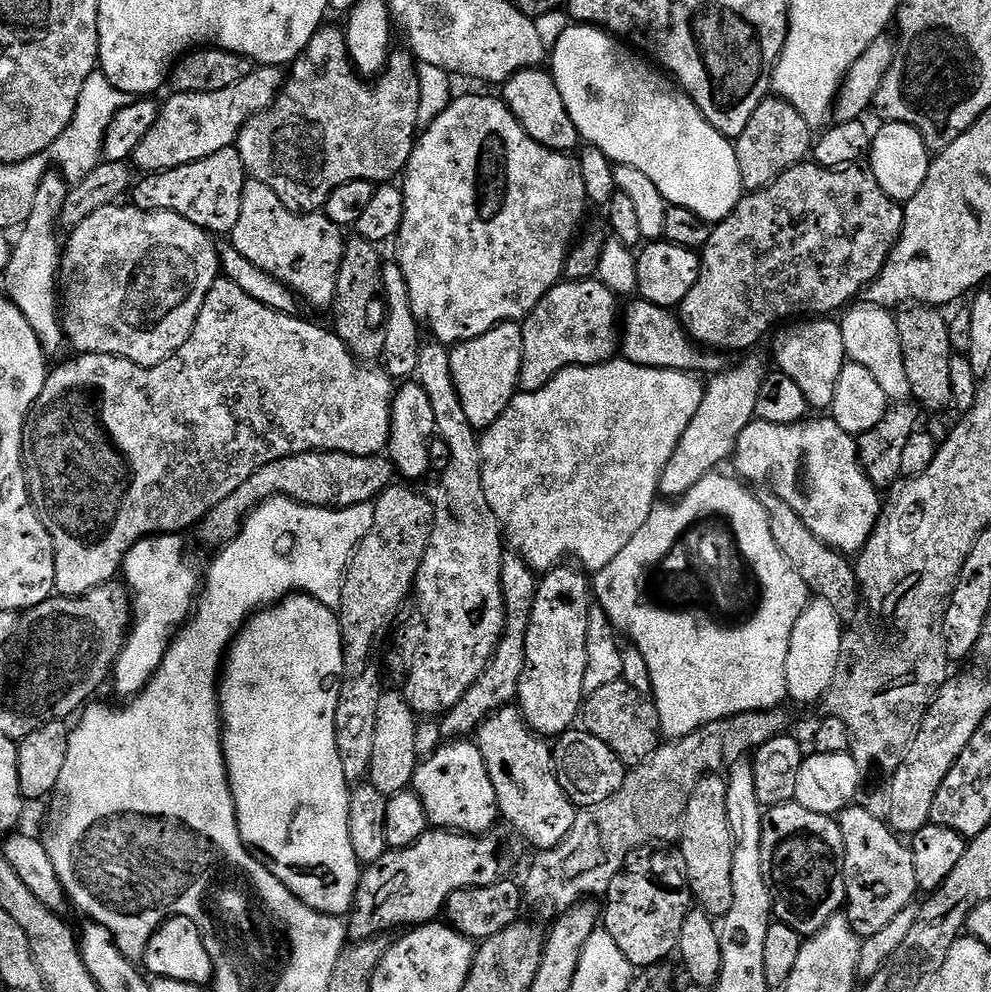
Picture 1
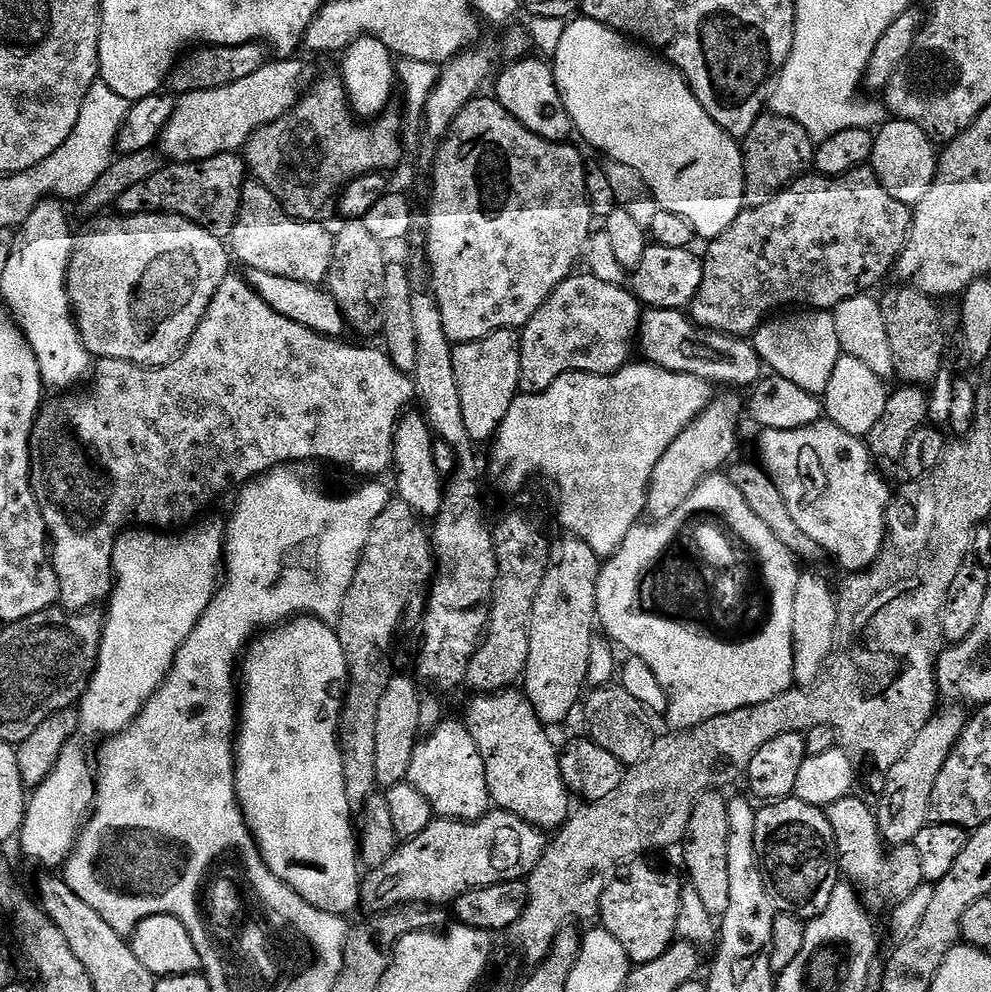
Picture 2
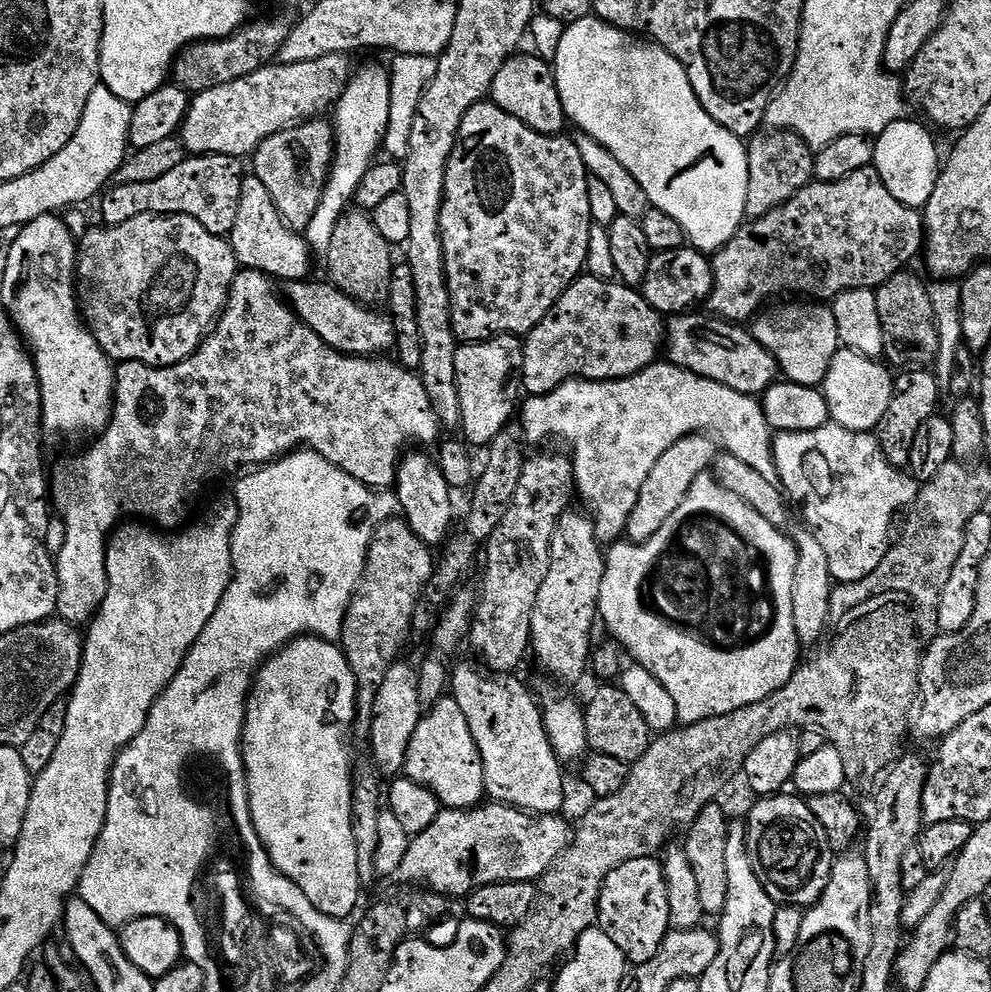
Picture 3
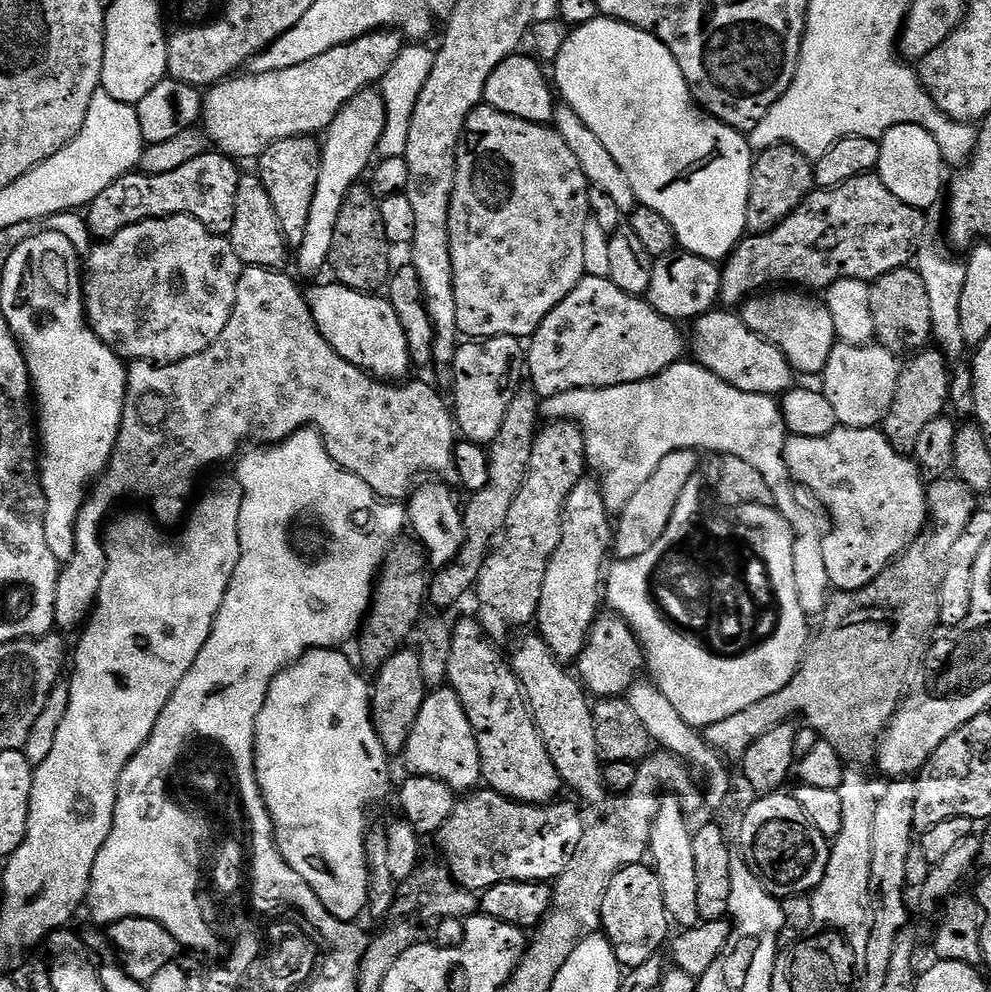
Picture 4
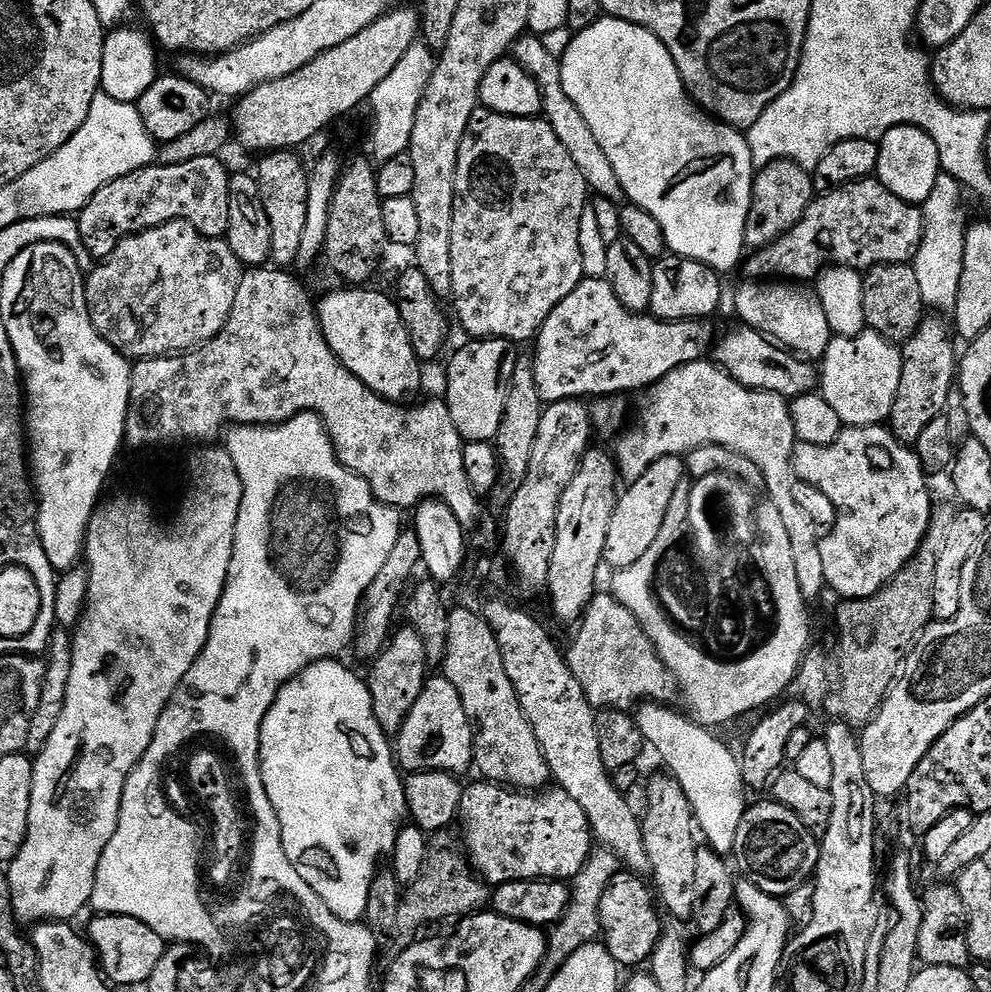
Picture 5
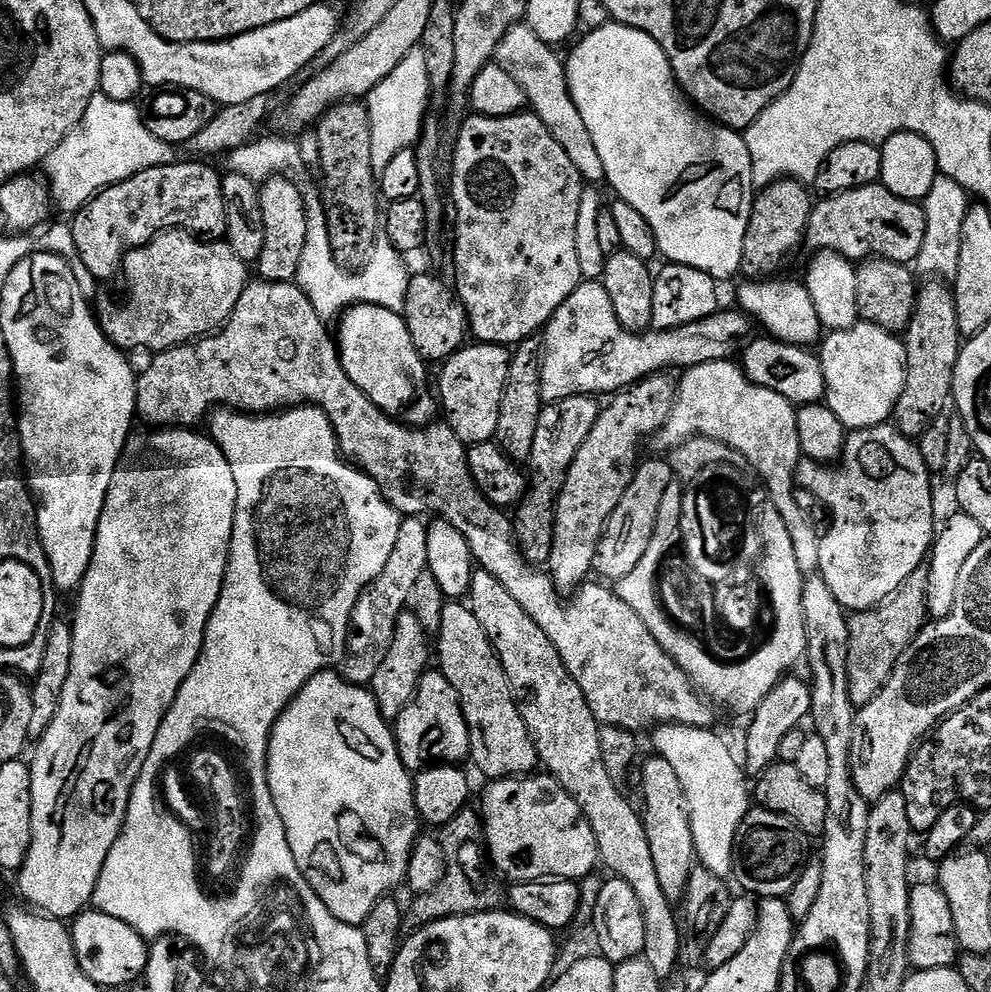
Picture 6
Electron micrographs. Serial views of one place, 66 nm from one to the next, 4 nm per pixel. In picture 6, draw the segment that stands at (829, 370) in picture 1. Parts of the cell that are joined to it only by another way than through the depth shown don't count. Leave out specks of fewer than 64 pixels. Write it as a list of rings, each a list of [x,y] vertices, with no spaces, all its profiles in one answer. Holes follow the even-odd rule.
[[[765,278],[759,282],[744,282],[740,288],[739,311],[747,312],[759,327],[761,324],[771,339],[780,340],[784,344],[819,345],[822,340],[822,325],[807,283],[780,279]]]

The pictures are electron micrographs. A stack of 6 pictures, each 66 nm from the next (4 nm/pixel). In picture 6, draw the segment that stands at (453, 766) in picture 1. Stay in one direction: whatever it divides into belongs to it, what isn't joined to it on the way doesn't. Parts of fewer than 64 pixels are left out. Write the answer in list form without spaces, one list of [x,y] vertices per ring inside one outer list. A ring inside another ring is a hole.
[[[439,670],[424,673],[416,686],[412,701],[394,721],[394,735],[402,762],[413,774],[422,772],[429,766],[463,765],[465,763],[463,760],[467,761],[472,751],[470,730],[462,714],[458,694]]]

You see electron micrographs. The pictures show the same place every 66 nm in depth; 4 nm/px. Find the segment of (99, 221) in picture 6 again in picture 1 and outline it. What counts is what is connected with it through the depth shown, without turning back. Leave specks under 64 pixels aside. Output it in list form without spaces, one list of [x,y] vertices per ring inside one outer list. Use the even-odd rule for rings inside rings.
[[[233,146],[198,162],[141,175],[130,189],[130,204],[143,212],[173,212],[209,234],[231,234],[238,226],[245,179],[244,163]]]

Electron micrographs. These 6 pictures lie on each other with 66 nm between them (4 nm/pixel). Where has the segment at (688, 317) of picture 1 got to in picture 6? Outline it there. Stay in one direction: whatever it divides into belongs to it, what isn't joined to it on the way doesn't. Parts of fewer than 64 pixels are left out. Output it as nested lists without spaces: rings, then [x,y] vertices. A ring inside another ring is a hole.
[[[879,182],[870,186],[862,186],[858,190],[846,190],[833,196],[824,196],[821,201],[821,204],[819,201],[813,207],[808,223],[806,244],[807,247],[812,247],[811,251],[813,253],[836,252],[839,256],[845,256],[853,262],[879,258],[911,265],[918,260],[927,230],[927,218],[923,203],[898,198],[898,194],[886,190],[883,184]]]

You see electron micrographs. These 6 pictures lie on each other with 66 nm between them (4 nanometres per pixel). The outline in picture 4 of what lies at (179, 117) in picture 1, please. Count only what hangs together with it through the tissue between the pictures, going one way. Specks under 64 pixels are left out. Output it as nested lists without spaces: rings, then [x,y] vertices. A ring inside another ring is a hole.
[[[381,30],[366,34],[349,44],[334,46],[334,50],[326,50],[326,54],[318,54],[318,58],[310,58],[310,62],[302,62],[302,66],[290,66],[290,70],[252,72],[247,74],[248,76],[240,74],[235,78],[223,80],[221,84],[213,84],[203,97],[204,133],[207,134],[211,147],[215,151],[231,156],[237,162],[255,161],[270,146],[274,146],[274,142],[282,142],[282,138],[315,137],[330,127],[338,112],[355,95],[366,88],[379,85],[384,79],[386,70],[394,66],[394,58],[398,58],[401,47],[402,37],[399,32]]]

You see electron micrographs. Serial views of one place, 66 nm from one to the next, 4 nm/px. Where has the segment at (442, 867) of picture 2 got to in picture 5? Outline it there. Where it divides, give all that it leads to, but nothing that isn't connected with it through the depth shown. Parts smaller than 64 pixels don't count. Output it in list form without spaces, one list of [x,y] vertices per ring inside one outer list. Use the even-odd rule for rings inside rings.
[[[479,783],[465,787],[458,820],[464,823],[463,851],[489,885],[511,880],[568,882],[584,869],[594,851],[592,828],[582,806],[566,790],[548,786],[529,794],[503,784]]]

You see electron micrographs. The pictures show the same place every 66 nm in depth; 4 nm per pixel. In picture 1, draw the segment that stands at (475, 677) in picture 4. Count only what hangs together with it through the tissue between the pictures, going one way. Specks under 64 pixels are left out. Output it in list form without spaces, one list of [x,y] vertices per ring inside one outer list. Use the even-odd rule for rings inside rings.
[[[509,706],[490,714],[486,722],[482,722],[482,726],[474,734],[474,743],[480,748],[482,762],[486,762],[490,782],[494,782],[494,794],[503,823],[505,820],[522,839],[529,840],[533,849],[543,850],[558,846],[558,842],[562,842],[562,838],[570,834],[570,826],[574,826],[578,809],[570,802],[566,790],[558,786],[558,774],[554,770],[549,741],[533,732],[531,726],[524,721],[519,707]]]

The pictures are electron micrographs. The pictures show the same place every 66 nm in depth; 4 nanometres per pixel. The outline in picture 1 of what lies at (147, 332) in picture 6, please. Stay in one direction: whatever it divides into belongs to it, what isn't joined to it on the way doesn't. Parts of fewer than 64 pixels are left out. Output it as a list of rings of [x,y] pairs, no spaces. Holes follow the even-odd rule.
[[[117,202],[106,206],[102,210],[94,210],[86,222],[82,222],[78,227],[71,229],[67,233],[66,243],[62,248],[60,258],[60,275],[58,277],[58,288],[62,293],[62,327],[67,343],[73,344],[77,353],[83,354],[110,354],[118,358],[126,358],[143,368],[153,368],[162,362],[166,362],[179,350],[190,338],[194,326],[198,322],[198,314],[206,302],[206,294],[210,294],[210,286],[221,275],[220,253],[217,245],[212,245],[213,237],[205,232],[203,228],[194,226],[186,218],[182,218],[173,212],[143,212],[131,206],[125,206]]]

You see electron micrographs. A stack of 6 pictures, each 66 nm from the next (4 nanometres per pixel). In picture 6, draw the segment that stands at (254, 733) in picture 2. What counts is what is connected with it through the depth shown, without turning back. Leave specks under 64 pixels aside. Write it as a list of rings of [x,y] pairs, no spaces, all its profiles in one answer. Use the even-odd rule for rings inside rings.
[[[329,670],[314,674],[306,686],[302,686],[300,693],[286,706],[276,724],[272,727],[272,737],[268,743],[268,785],[270,794],[274,798],[274,806],[282,818],[282,826],[286,826],[286,838],[290,842],[291,856],[298,866],[298,870],[310,882],[310,886],[318,894],[318,898],[338,918],[347,924],[363,925],[365,918],[374,910],[379,900],[385,899],[399,884],[403,885],[408,879],[408,867],[412,858],[412,849],[422,832],[422,821],[416,803],[412,782],[414,776],[405,768],[400,751],[396,748],[396,738],[389,721],[378,710],[378,702],[367,687],[351,684],[344,679],[339,671]]]

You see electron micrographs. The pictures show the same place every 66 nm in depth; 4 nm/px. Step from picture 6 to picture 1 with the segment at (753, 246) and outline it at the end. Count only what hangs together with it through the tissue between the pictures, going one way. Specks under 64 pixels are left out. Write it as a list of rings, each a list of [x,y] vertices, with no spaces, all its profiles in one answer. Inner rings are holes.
[[[772,94],[760,103],[758,110],[754,110],[750,122],[746,122],[746,130],[735,137],[734,143],[738,170],[744,179],[745,189],[757,192],[770,186],[795,164],[805,163],[809,159],[814,143],[814,130],[808,125],[806,118],[802,118],[802,114],[798,114],[794,106],[790,106],[790,102]]]

